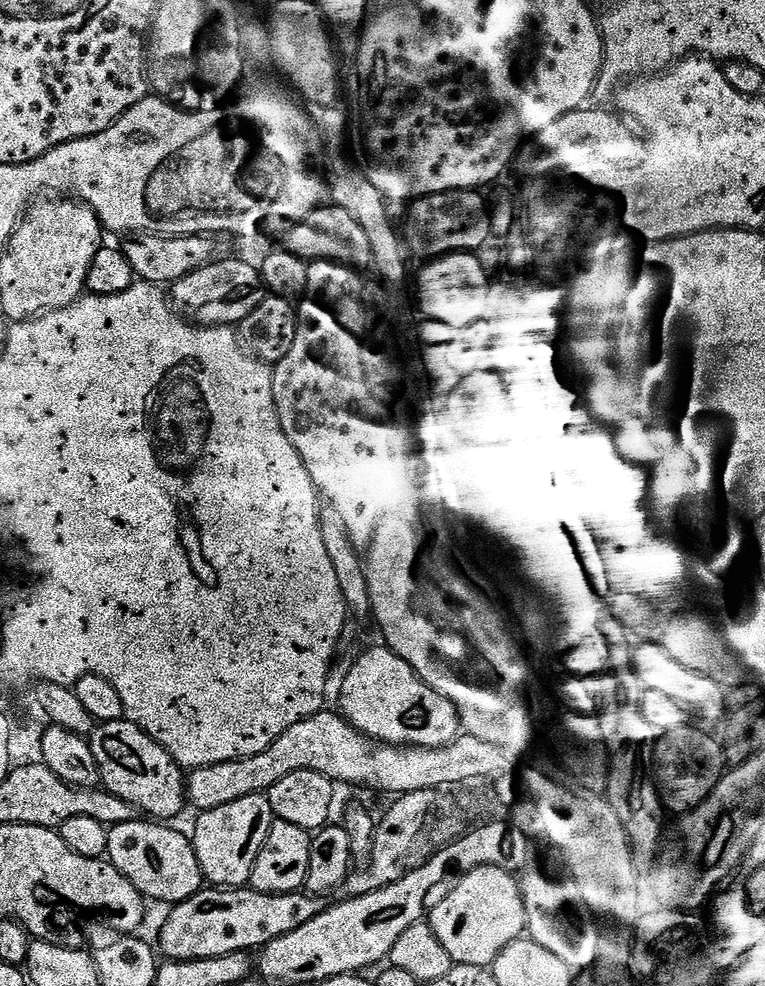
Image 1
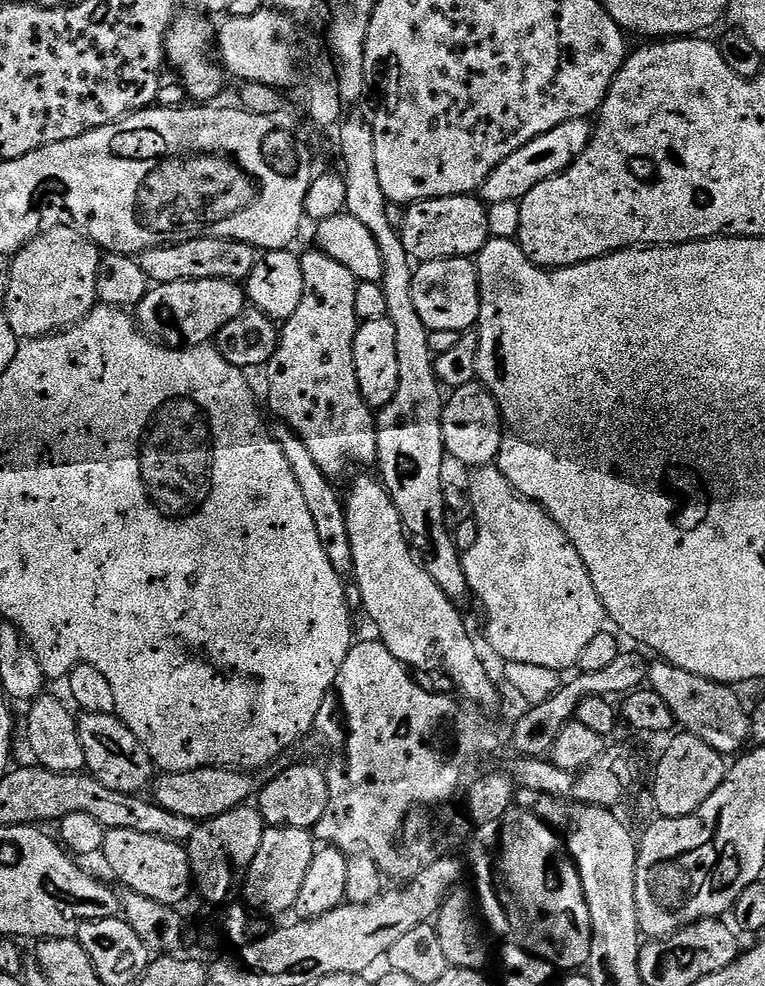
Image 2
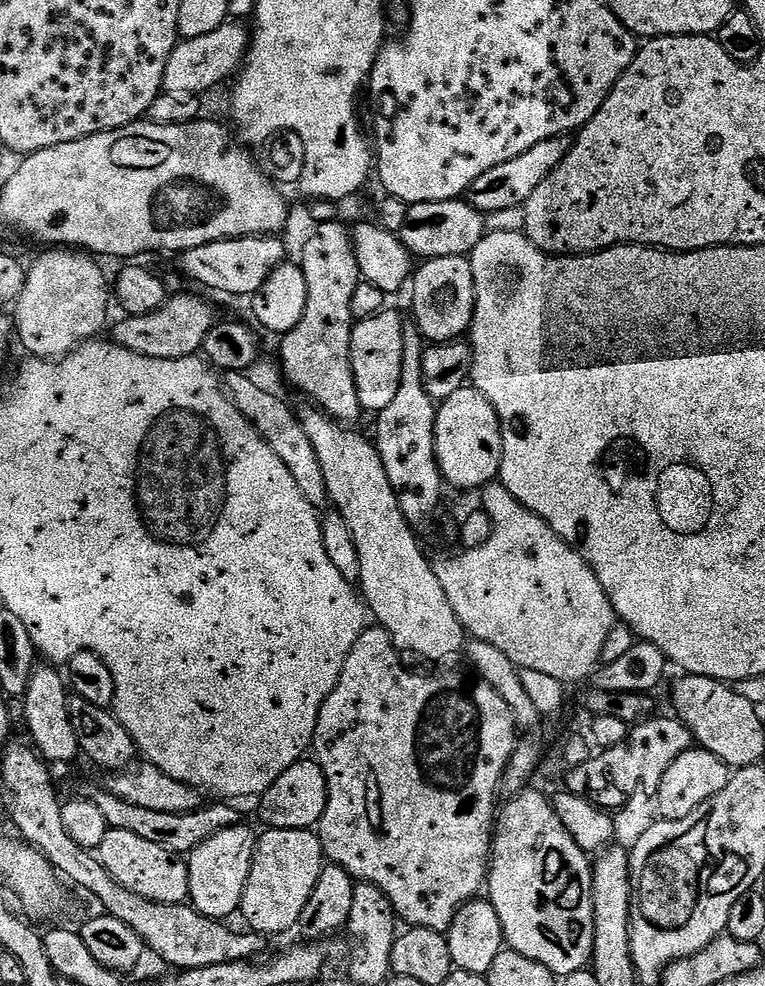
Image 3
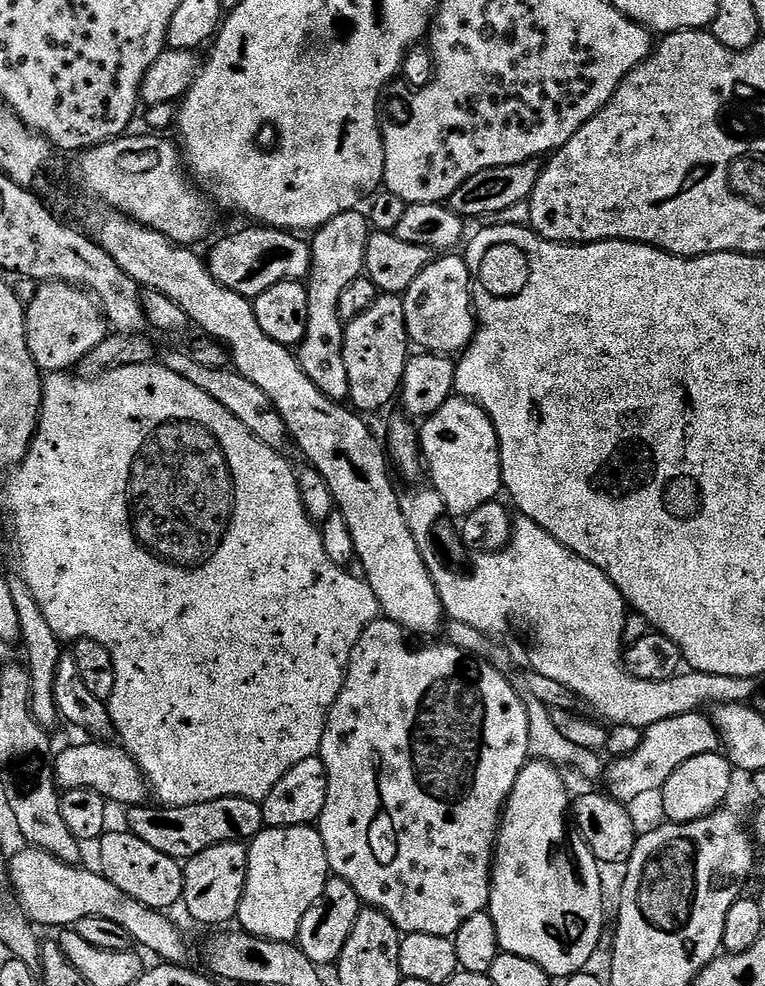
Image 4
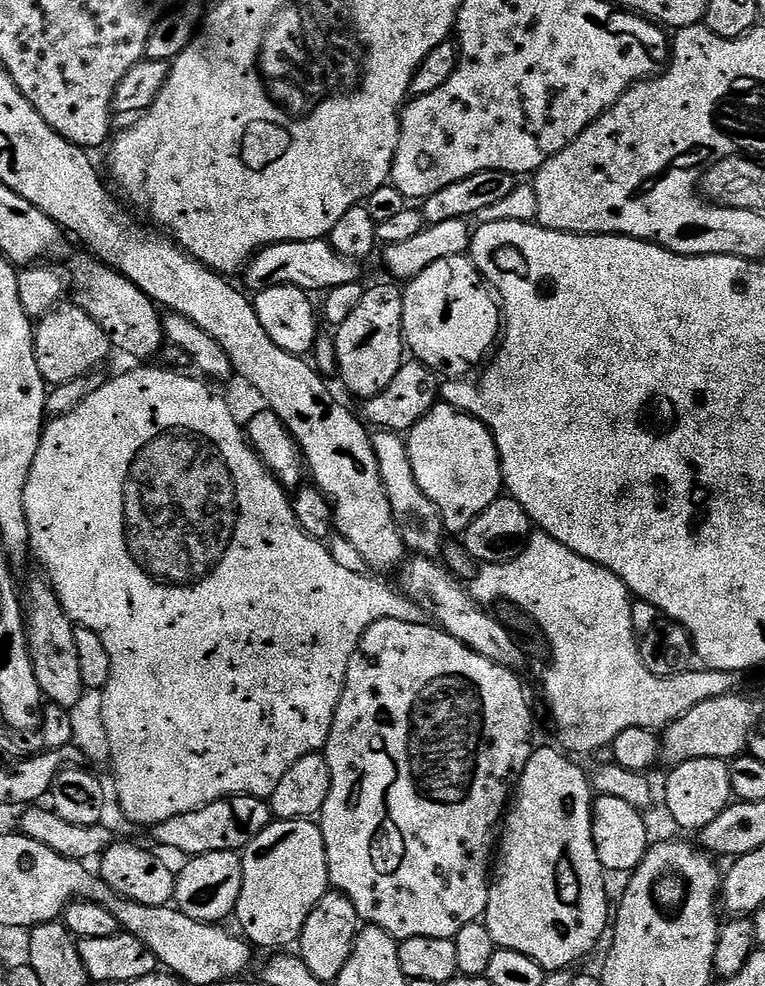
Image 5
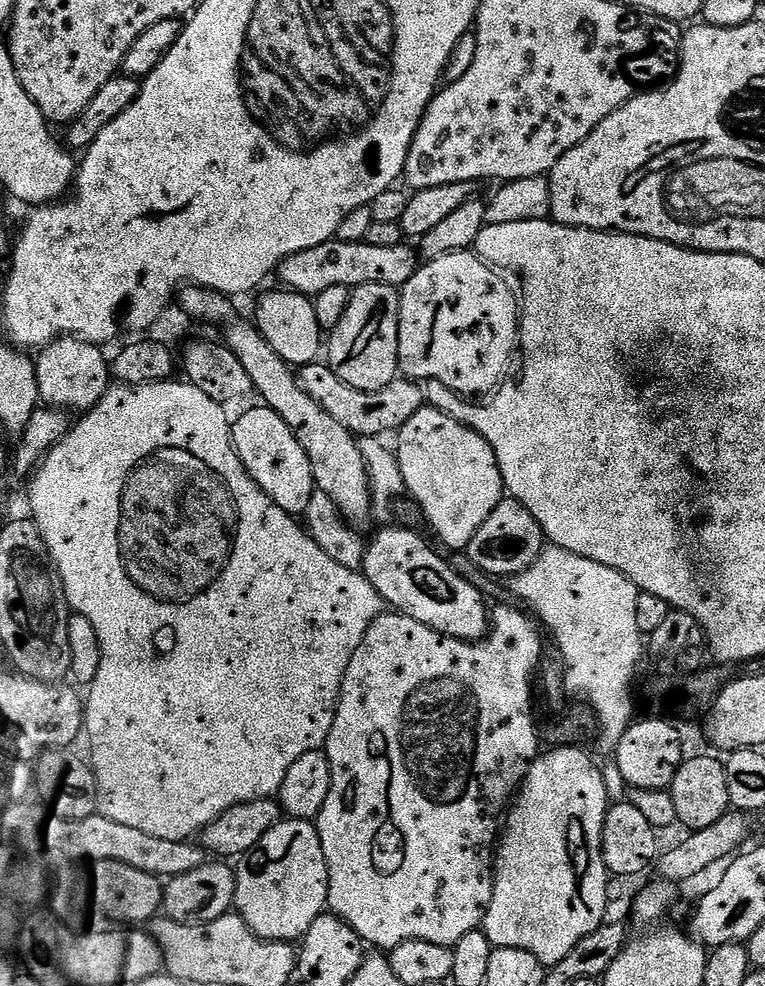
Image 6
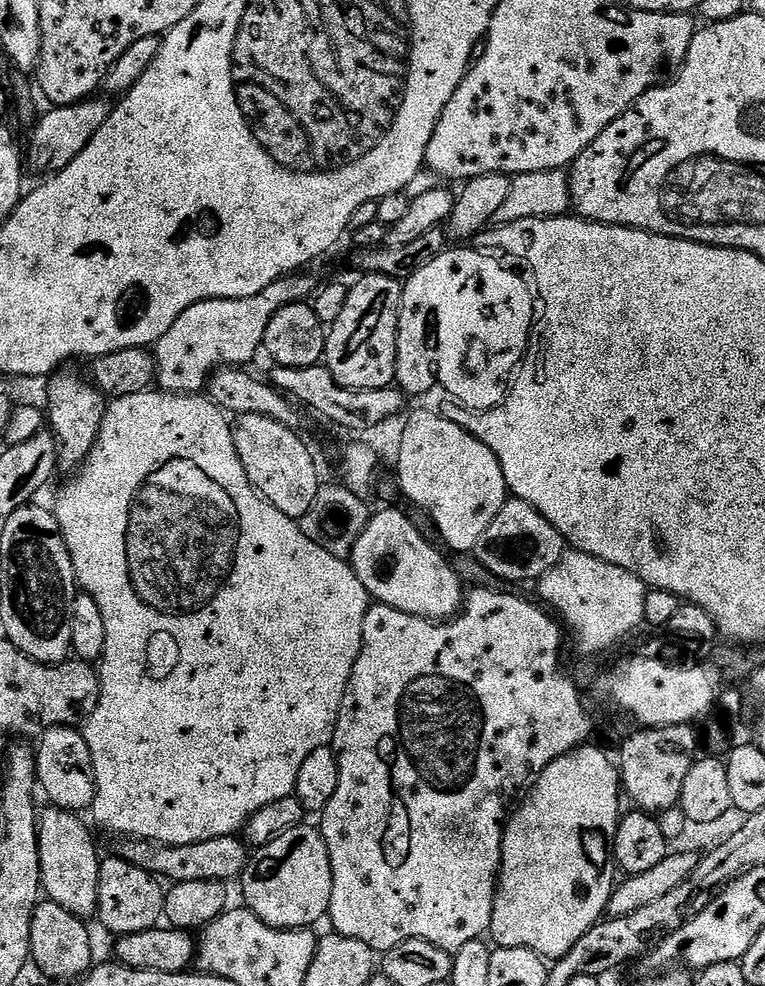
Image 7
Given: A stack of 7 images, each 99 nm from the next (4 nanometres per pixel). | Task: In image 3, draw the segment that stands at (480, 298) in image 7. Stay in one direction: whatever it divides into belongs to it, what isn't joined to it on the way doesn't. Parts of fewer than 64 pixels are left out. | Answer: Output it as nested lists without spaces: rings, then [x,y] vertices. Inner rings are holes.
[[[463,256],[424,260],[415,269],[412,288],[412,316],[420,335],[428,342],[447,342],[460,337],[472,327],[472,311],[476,305],[471,259]]]

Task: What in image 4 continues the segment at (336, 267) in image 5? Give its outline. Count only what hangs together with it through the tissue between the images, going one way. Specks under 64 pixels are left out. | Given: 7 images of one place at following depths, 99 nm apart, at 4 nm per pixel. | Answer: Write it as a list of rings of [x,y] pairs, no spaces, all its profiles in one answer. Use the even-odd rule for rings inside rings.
[[[244,226],[233,236],[224,236],[206,252],[208,273],[222,286],[238,294],[255,298],[270,286],[283,280],[307,281],[312,265],[312,245],[303,235],[286,232],[283,228]]]

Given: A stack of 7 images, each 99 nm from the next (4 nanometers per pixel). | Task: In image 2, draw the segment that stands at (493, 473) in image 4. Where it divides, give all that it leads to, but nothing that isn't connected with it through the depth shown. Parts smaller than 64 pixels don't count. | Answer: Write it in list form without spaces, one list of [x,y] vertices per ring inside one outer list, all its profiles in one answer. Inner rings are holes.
[[[473,382],[455,389],[447,397],[442,418],[444,450],[460,464],[468,468],[483,469],[497,459],[500,445],[504,442],[504,425],[500,418],[500,408],[488,389],[479,382]]]

